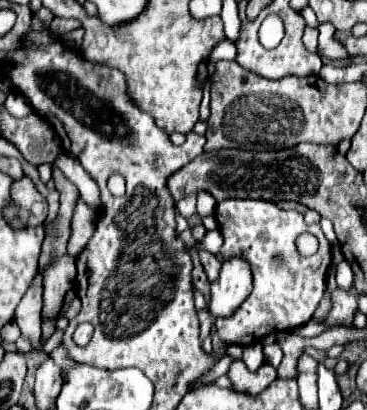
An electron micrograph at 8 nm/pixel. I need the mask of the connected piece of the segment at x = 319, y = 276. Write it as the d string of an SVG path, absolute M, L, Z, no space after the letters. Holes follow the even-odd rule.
M225 199L217 203L215 219L223 235L223 261L233 257L245 259L253 273L251 295L231 317L216 319L217 335L227 345L245 347L261 341L269 333L305 325L313 317L313 311L323 297L325 277L331 265L331 243L325 239L321 225L315 223L309 227L303 219L303 213L295 209L279 209L275 203L263 199ZM303 231L311 231L319 239L319 251L313 257L299 255L295 247L295 239ZM275 255L281 255L283 265L275 261ZM289 273L293 277L286 277Z

